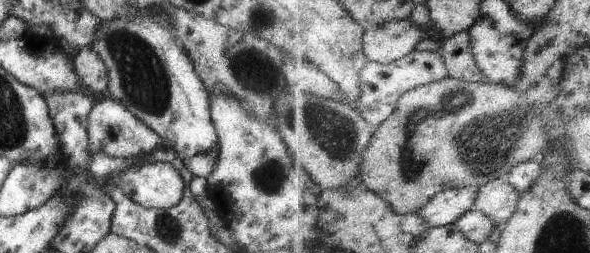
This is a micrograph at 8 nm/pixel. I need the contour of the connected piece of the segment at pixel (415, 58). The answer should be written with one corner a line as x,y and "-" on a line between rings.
414,50
408,55
404,55
404,58
392,61
388,65
369,62
362,74
364,93
362,93
362,99
360,99
361,117
364,117
370,125
374,125
376,128
380,127
392,115
398,99
407,94
408,91
416,90
418,87
430,83
437,83
449,77
448,69
444,67
442,59
438,59
438,55
434,55
428,50

